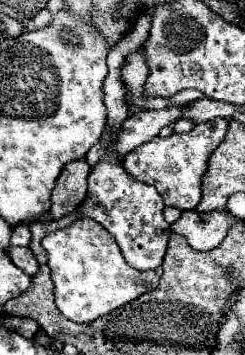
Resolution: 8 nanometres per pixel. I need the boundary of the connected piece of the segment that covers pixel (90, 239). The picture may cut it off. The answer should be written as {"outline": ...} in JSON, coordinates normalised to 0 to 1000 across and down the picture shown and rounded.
{"outline":[[[298,623],[282,639],[192,656],[176,668],[176,696],[200,718],[192,746],[208,752],[224,803],[224,854],[273,899],[314,910],[363,910],[420,893],[649,803],[633,763],[576,769],[543,758],[502,730],[461,662],[429,656],[412,634],[380,634],[380,623]]]}

